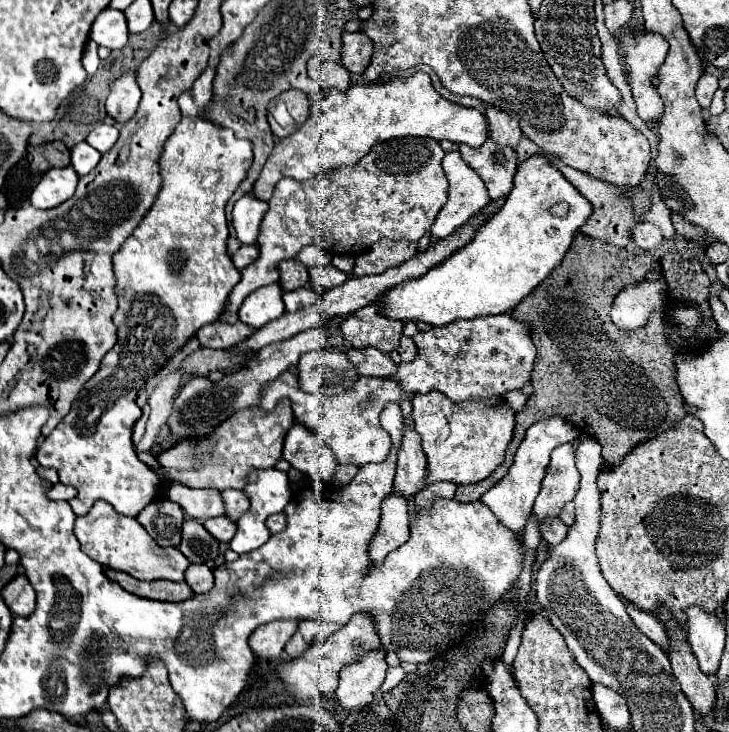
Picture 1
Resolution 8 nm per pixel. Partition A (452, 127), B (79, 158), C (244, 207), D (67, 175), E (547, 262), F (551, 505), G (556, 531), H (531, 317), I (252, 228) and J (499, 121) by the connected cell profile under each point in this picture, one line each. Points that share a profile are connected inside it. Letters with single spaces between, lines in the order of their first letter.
A
B
C I
D
E
F
G
H
J

